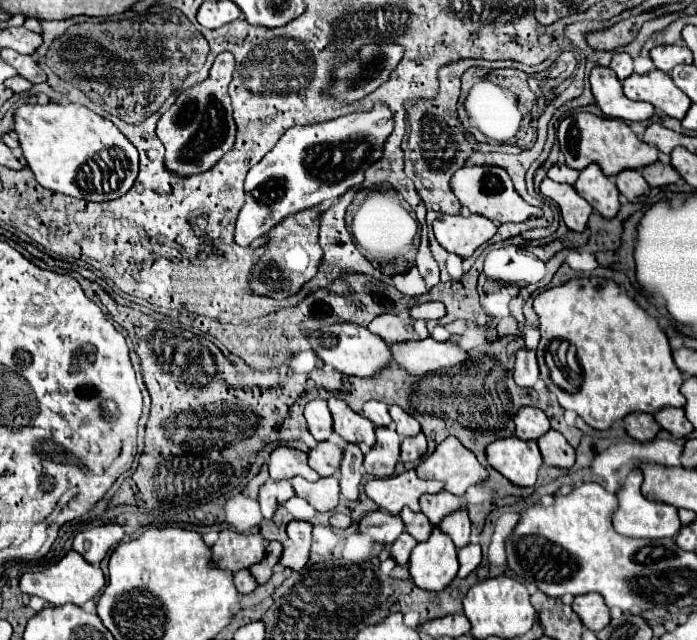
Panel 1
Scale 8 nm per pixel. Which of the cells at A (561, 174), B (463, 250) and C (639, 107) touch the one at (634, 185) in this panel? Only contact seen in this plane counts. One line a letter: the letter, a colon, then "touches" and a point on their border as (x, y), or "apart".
A: apart
B: apart
C: apart

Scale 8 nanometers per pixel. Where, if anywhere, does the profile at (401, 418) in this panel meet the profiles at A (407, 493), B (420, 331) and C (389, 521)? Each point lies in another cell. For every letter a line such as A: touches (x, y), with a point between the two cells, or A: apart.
A: apart
B: apart
C: apart

